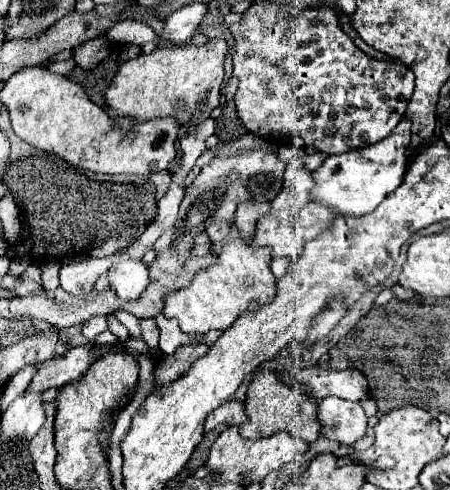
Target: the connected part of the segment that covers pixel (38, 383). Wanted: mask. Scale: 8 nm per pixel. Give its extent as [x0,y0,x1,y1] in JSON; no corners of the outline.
[29,344,97,392]

